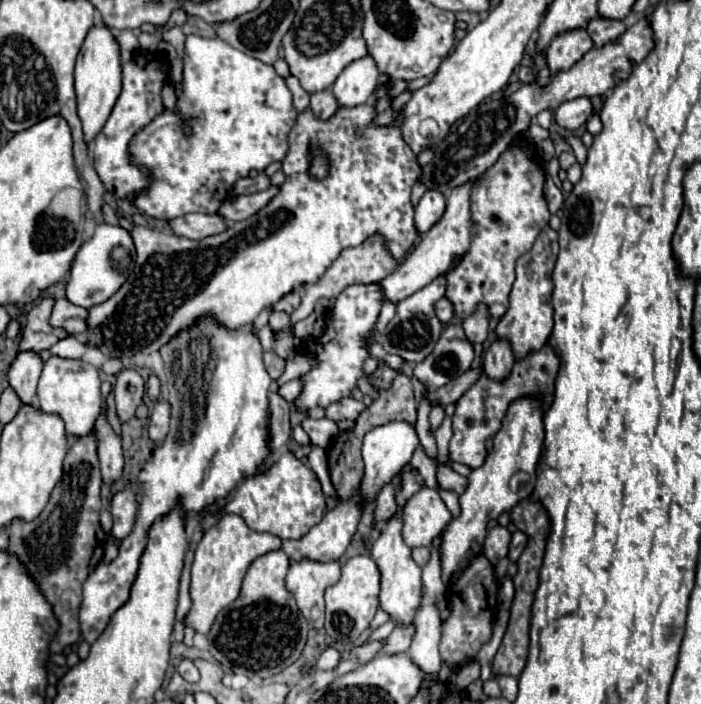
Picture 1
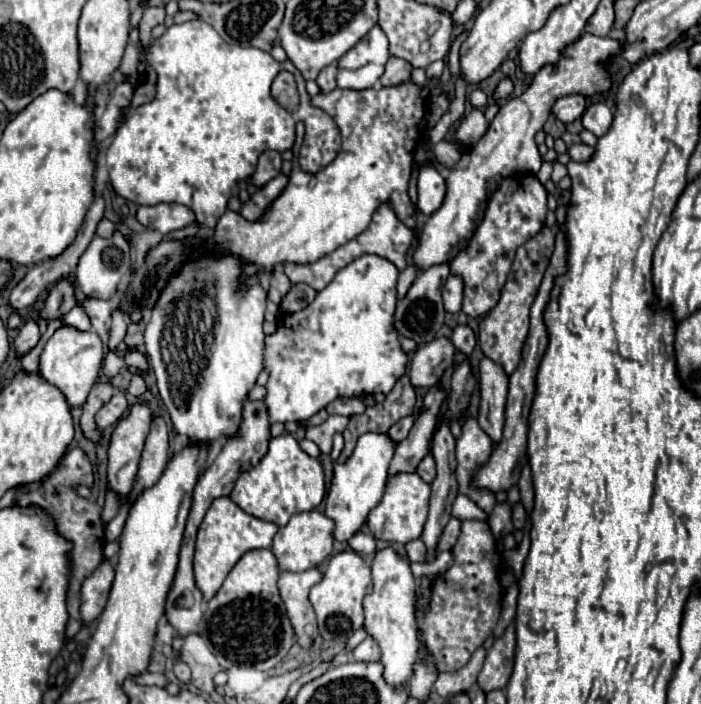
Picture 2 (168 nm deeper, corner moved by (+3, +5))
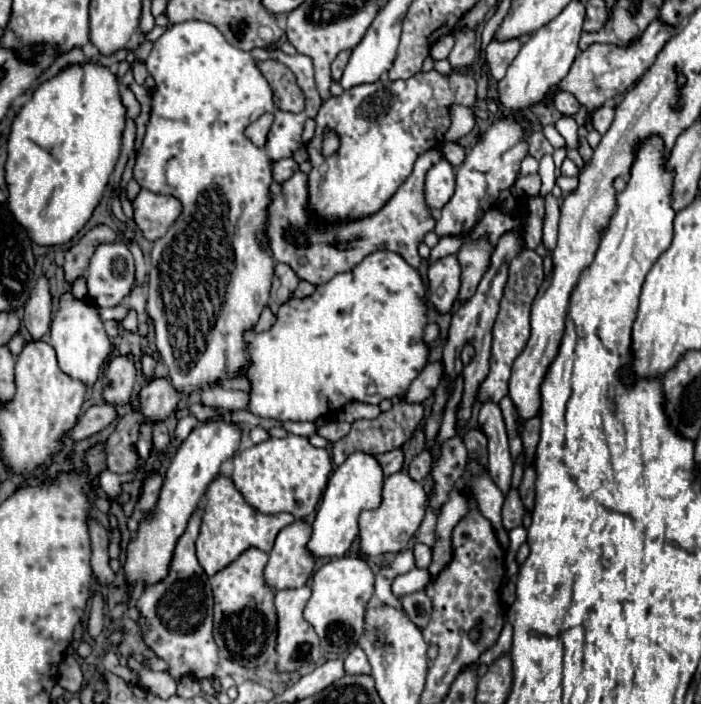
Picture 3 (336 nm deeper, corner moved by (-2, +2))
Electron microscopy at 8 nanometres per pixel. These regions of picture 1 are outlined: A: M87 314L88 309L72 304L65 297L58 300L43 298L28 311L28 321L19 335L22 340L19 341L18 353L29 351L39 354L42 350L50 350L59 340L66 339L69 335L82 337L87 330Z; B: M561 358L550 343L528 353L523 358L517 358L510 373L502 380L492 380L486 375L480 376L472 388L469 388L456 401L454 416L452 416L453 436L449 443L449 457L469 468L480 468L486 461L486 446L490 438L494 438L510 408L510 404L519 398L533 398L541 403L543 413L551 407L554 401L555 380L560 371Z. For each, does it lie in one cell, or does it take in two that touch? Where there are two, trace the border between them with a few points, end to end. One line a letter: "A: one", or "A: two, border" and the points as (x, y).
A: two, border (55, 300), (51, 307), (48, 322), (53, 327), (61, 327), (69, 334)
B: one

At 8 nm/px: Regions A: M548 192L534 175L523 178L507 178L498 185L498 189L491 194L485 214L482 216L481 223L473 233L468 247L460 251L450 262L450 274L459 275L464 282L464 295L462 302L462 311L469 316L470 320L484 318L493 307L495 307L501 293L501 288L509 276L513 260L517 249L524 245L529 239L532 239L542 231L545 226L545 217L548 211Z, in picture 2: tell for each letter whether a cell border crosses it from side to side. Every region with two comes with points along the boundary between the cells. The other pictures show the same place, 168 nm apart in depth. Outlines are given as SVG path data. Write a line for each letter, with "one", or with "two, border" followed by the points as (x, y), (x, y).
A: one

